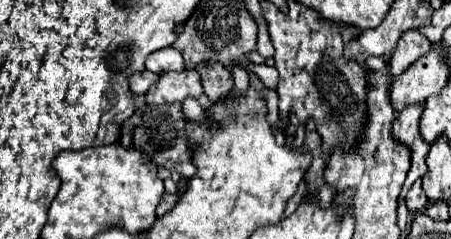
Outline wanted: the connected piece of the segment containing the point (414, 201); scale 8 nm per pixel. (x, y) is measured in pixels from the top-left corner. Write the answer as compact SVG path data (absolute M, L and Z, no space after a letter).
M417 179L417 181L413 183L413 187L411 187L411 191L407 193L405 201L407 201L409 211L413 211L413 213L419 213L419 211L423 211L423 209L427 207L429 199L427 199L423 187L421 187L421 179Z

